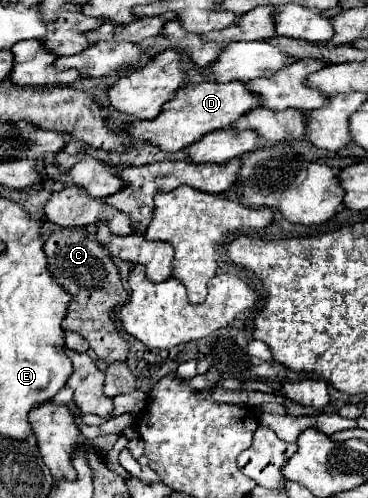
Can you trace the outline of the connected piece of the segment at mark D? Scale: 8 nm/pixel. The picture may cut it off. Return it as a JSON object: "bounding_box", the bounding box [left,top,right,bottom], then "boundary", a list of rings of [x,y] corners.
{"bounding_box":[128,81,260,151],"boundary":[[[202,81],[196,85],[182,87],[182,91],[178,91],[176,97],[164,105],[158,117],[150,121],[134,121],[128,127],[128,131],[140,141],[150,141],[158,145],[162,151],[178,151],[196,143],[210,131],[228,129],[232,121],[236,121],[250,109],[258,109],[258,107],[260,107],[260,99],[256,99],[256,95],[248,91],[244,81],[228,81],[228,83]]]}

